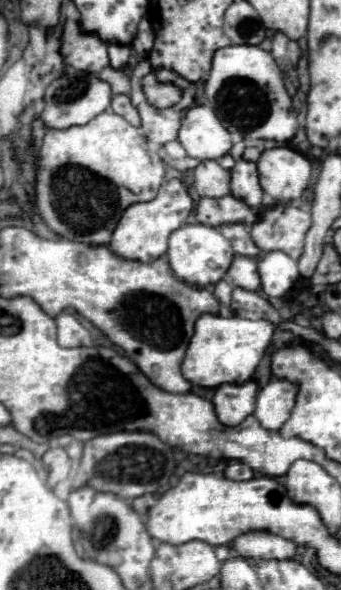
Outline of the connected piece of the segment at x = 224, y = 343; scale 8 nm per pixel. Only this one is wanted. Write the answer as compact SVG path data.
M205 313L195 321L195 333L185 351L181 373L191 385L199 385L205 389L217 389L219 385L225 383L241 385L249 381L251 375L255 373L267 347L271 345L273 333L275 333L275 325L263 319L251 321L237 315L221 317L221 315Z

